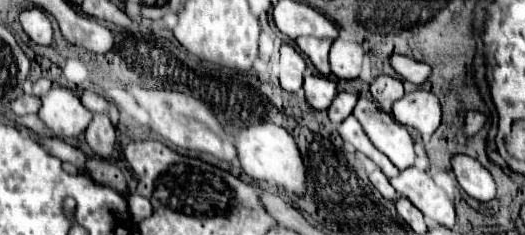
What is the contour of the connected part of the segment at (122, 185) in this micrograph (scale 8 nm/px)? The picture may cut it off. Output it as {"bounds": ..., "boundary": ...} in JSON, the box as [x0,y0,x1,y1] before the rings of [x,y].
{"bounds":[86,156,128,196],"boundary":[[[90,156],[88,162],[86,162],[86,166],[88,166],[88,170],[90,170],[90,174],[92,174],[94,180],[118,188],[124,196],[128,194],[128,192],[126,192],[126,190],[128,190],[128,188],[126,188],[126,180],[124,180],[122,172],[120,172],[112,162],[104,162],[104,160],[100,160],[100,158]]]}

